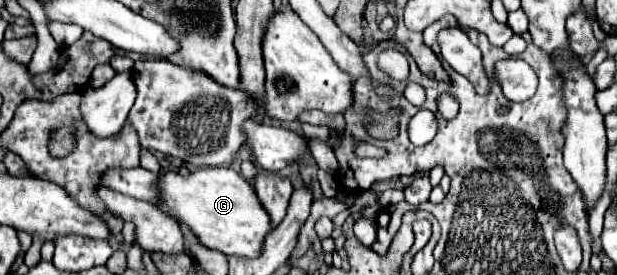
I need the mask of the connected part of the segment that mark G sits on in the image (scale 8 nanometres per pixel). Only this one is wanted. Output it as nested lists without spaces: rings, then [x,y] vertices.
[[[202,168],[192,172],[190,176],[180,176],[180,174],[166,174],[158,182],[160,186],[160,204],[164,212],[174,216],[184,228],[190,228],[198,240],[214,250],[224,252],[226,256],[244,256],[244,258],[254,258],[262,254],[264,248],[264,238],[272,232],[272,220],[270,214],[262,208],[254,186],[250,186],[236,170],[232,168]]]

